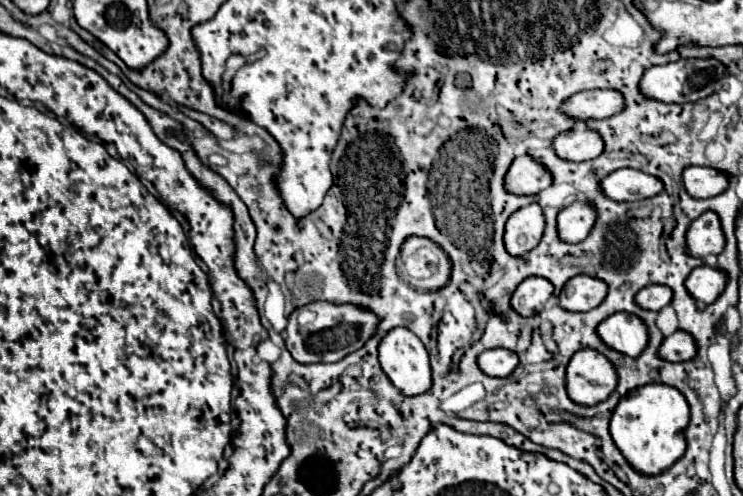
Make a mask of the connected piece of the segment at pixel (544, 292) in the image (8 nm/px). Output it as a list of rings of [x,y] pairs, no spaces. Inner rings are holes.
[[[529,276],[517,286],[511,298],[511,306],[523,316],[533,316],[535,310],[543,310],[545,302],[553,296],[553,290],[555,288],[547,278]]]

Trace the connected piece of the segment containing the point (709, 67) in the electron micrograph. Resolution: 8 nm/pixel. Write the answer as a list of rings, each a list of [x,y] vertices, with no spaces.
[[[683,58],[663,66],[651,66],[641,78],[641,90],[645,96],[655,98],[659,102],[667,102],[667,104],[669,102],[675,102],[675,104],[697,102],[711,96],[715,92],[713,82],[721,80],[723,76],[727,76],[727,66],[719,64],[719,60],[715,58]]]

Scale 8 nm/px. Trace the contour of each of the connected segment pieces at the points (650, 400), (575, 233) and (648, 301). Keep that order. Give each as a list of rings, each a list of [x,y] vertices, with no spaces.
[[[647,384],[631,390],[613,410],[611,436],[629,464],[643,474],[659,474],[685,452],[685,428],[689,424],[689,404],[685,396],[667,384]]]
[[[575,200],[567,208],[563,208],[557,216],[559,238],[565,242],[581,242],[589,236],[595,226],[595,206],[587,204],[587,200]]]
[[[651,284],[651,286],[643,288],[643,290],[639,290],[635,300],[637,300],[637,304],[641,308],[659,312],[663,306],[671,304],[671,288],[667,288],[665,284]]]

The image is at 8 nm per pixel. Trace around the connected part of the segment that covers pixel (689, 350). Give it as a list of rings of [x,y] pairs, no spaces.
[[[677,330],[675,334],[667,336],[659,348],[659,356],[669,362],[683,362],[695,356],[695,340],[691,340],[689,332]]]

